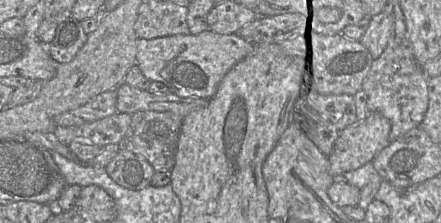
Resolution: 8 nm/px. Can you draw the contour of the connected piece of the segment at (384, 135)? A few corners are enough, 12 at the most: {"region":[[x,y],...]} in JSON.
{"region":[[372,112],[343,129],[327,156],[342,175],[391,142],[390,120]]}

